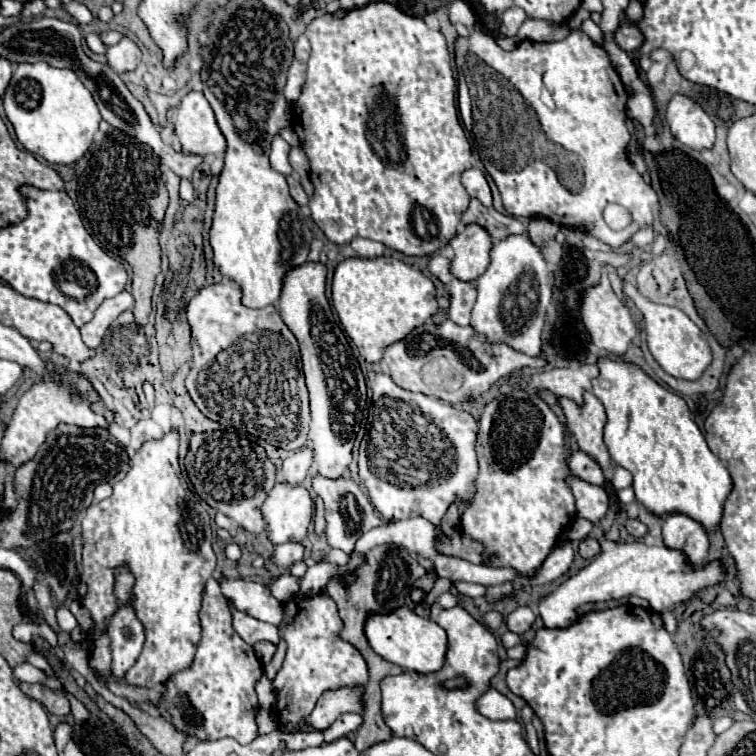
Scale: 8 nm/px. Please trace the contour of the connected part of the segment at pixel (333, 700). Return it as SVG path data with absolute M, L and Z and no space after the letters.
M339 686L325 690L311 712L311 726L317 730L329 728L341 714L363 714L363 686Z

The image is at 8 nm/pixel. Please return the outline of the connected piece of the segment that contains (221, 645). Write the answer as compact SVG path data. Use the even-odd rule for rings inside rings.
M213 578L205 585L199 620L203 634L197 644L195 660L191 668L173 674L167 680L167 692L159 708L169 712L177 730L183 730L199 740L219 740L229 736L241 744L249 744L257 738L255 714L259 710L253 684L259 680L263 668L255 650L231 628L227 600Z

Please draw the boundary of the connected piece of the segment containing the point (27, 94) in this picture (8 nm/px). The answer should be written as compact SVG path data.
M19 62L15 64L13 70L13 78L3 94L3 106L7 112L9 122L15 128L17 140L31 152L37 154L41 158L45 158L47 162L55 162L55 164L69 164L79 160L87 148L93 142L93 134L99 128L101 122L101 114L99 108L95 106L95 100L91 98L91 92L83 86L83 82L79 80L79 74L71 68L55 68L47 62Z

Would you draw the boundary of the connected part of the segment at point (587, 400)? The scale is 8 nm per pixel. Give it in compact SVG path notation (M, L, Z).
M583 394L583 406L577 402L563 398L561 402L565 416L567 416L567 428L577 438L577 444L583 452L591 454L603 470L611 466L611 458L607 454L607 448L603 444L603 406L601 402L591 394Z

